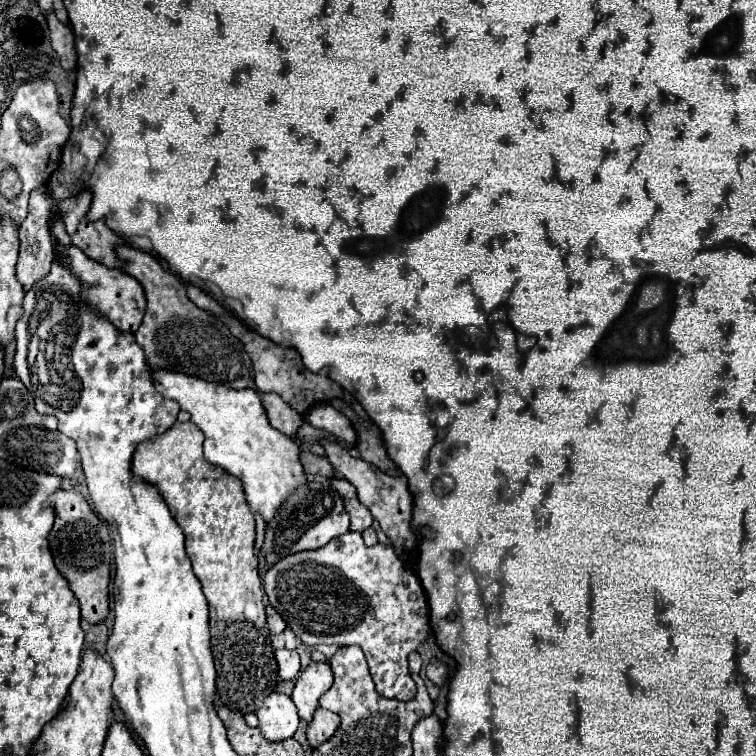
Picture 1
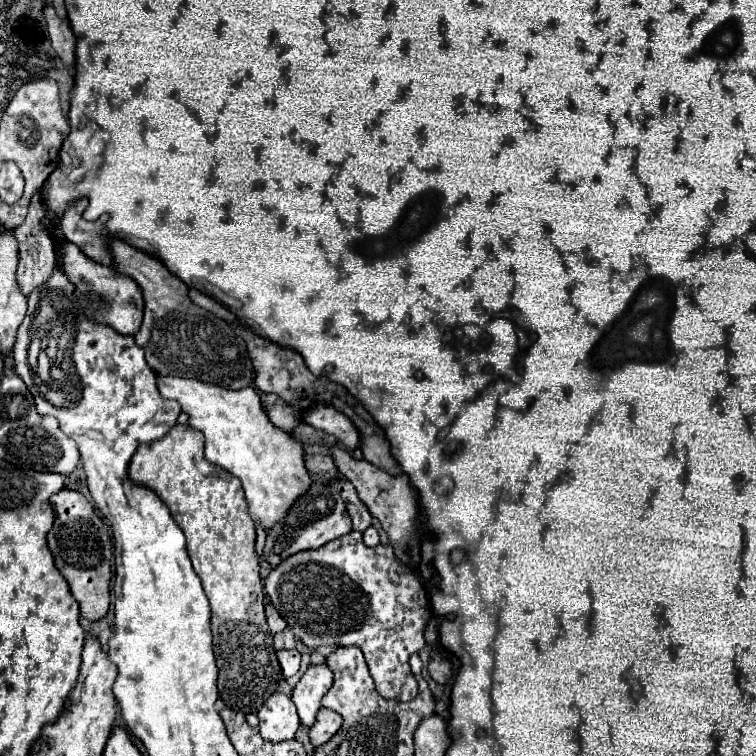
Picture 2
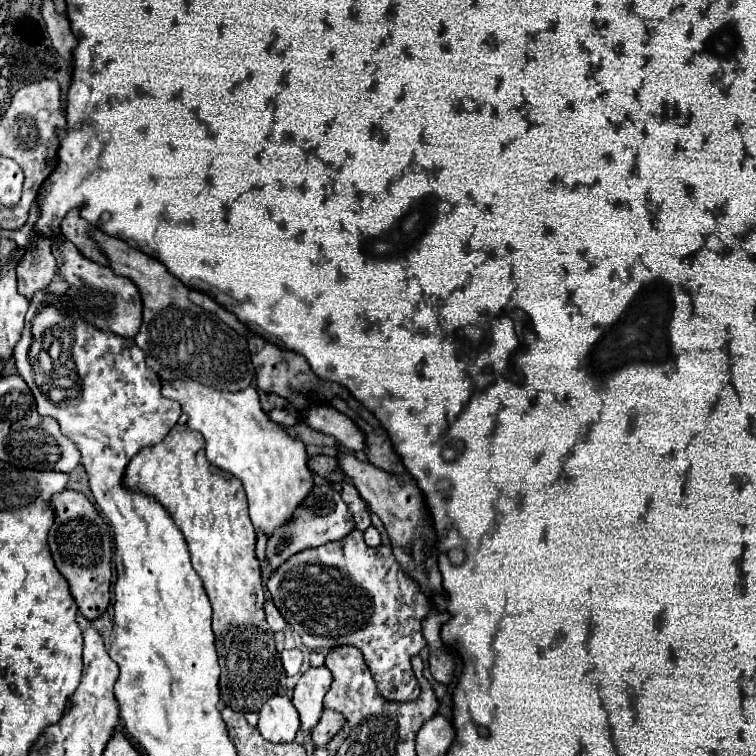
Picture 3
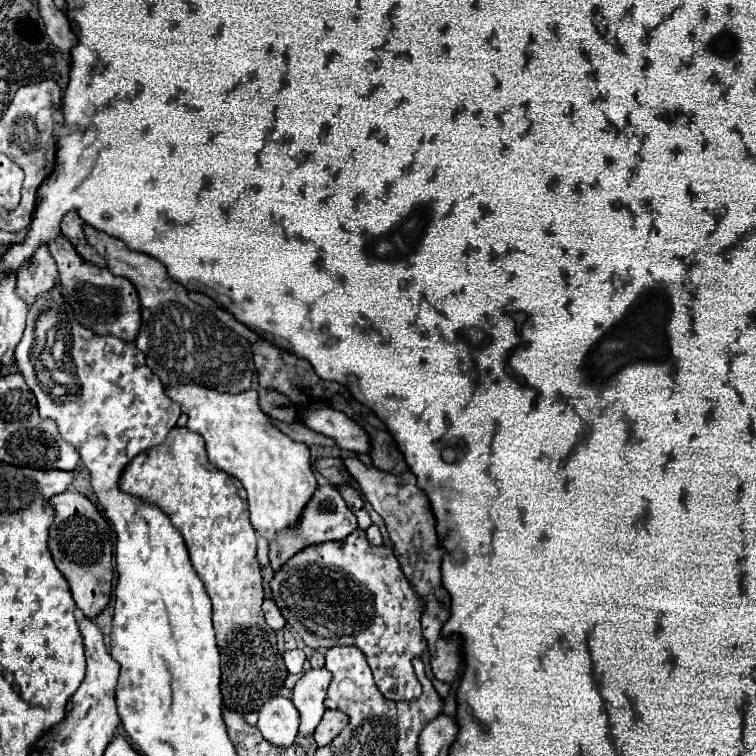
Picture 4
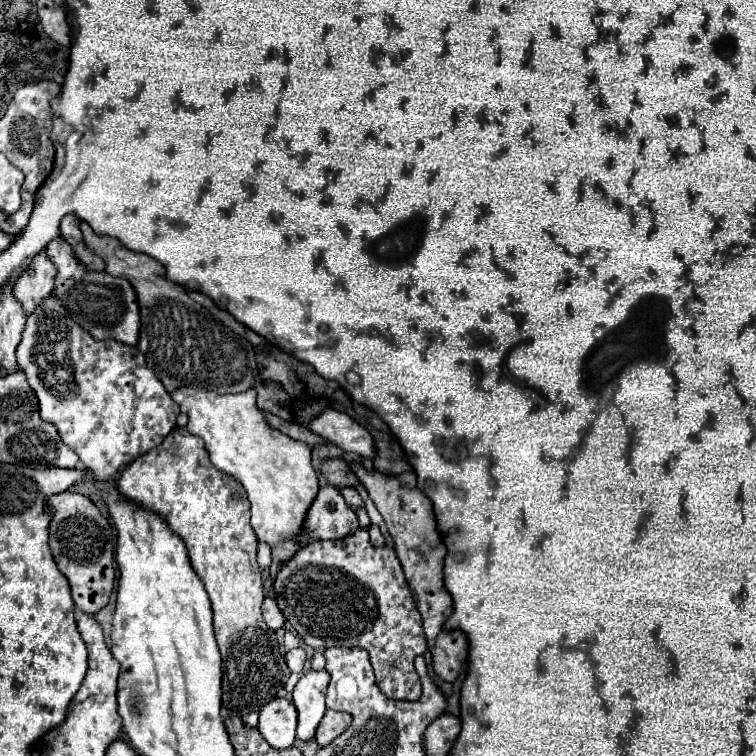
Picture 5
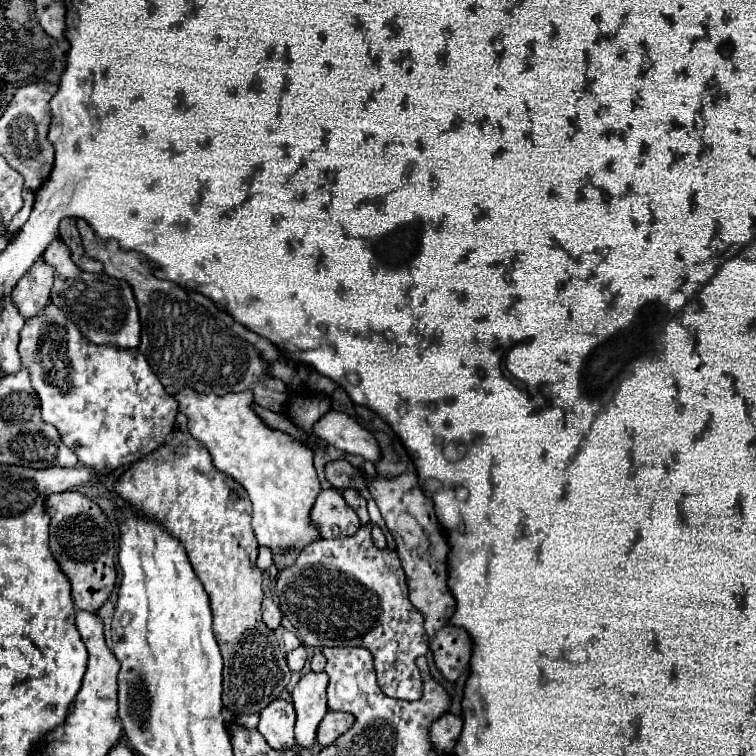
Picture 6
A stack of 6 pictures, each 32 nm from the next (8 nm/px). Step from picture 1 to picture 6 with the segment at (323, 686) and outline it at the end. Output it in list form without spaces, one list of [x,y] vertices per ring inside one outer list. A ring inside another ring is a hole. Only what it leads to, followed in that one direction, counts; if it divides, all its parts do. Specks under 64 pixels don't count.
[[[308,672],[300,678],[292,692],[294,708],[296,708],[296,742],[304,748],[310,748],[316,740],[318,724],[328,712],[326,706],[326,672]]]

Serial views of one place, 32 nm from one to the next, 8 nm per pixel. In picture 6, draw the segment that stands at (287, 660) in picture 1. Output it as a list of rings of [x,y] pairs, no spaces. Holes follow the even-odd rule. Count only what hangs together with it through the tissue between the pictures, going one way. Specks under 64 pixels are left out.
[[[298,646],[296,650],[288,652],[286,660],[288,660],[288,668],[290,668],[292,672],[300,672],[300,670],[304,668],[304,662],[306,662],[306,650],[304,650],[302,646]]]

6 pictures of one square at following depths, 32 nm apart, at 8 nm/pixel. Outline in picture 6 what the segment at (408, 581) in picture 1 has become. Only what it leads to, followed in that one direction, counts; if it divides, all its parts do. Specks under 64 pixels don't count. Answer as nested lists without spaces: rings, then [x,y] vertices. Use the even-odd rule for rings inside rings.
[[[366,524],[356,532],[356,536],[316,540],[308,548],[304,548],[292,568],[278,572],[276,592],[280,610],[296,628],[306,646],[362,646],[372,652],[378,686],[386,696],[400,700],[418,700],[422,696],[422,680],[416,668],[416,658],[428,652],[428,636],[422,626],[424,620],[408,600],[408,584],[398,554],[390,548],[376,548],[370,538],[370,528],[372,524]]]

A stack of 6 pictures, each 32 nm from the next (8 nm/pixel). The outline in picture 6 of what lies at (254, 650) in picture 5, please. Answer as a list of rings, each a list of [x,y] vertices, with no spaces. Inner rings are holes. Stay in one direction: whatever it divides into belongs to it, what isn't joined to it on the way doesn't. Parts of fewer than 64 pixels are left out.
[[[178,428],[166,436],[160,448],[152,450],[148,456],[134,462],[116,480],[114,490],[126,504],[142,512],[146,518],[160,520],[160,524],[168,528],[168,532],[184,544],[190,564],[210,596],[210,606],[214,614],[214,634],[224,660],[224,708],[228,708],[236,716],[260,712],[262,708],[266,708],[288,686],[292,672],[286,664],[284,654],[280,652],[274,632],[268,630],[262,622],[262,572],[256,566],[258,542],[250,526],[252,506],[246,490],[232,476],[216,470],[208,450],[188,430]]]

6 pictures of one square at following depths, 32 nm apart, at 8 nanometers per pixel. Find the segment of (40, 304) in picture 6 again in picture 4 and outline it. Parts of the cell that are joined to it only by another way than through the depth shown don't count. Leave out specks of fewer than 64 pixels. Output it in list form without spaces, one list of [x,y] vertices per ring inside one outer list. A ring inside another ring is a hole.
[[[42,244],[30,256],[30,260],[18,268],[16,292],[26,300],[28,306],[32,306],[38,294],[48,292],[54,286],[56,276],[58,276],[56,262],[48,252],[48,244]]]

